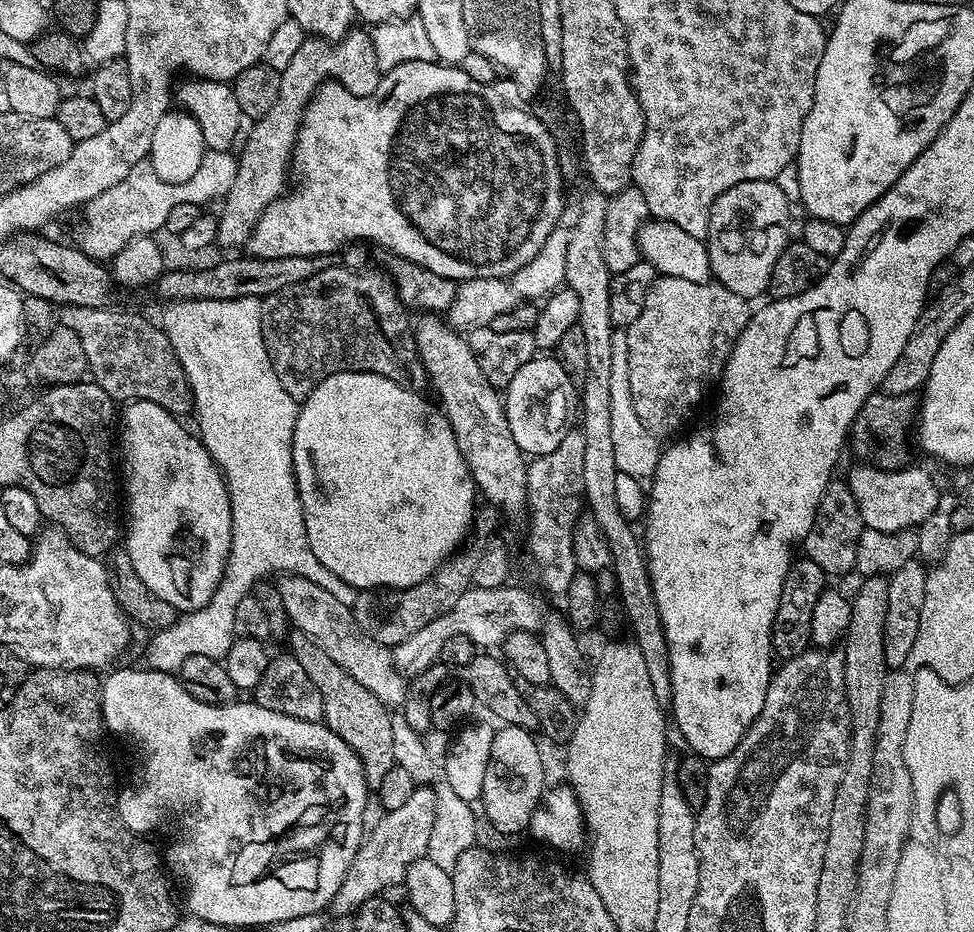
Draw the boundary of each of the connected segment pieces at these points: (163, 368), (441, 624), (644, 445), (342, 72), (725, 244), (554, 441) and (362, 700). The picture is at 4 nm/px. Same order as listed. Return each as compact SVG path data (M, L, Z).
M70 304L59 309L58 324L78 334L78 342L82 342L82 350L86 350L91 379L102 386L114 402L154 402L177 418L193 411L186 374L159 323L151 324L136 312L119 312L115 306L87 308Z
M475 586L468 588L446 614L434 618L434 622L422 626L418 634L410 634L406 642L391 645L394 666L405 676L411 678L422 674L439 661L442 654L442 646L448 639L455 636L465 636L474 642L477 649L492 650L490 648L503 645L506 637L511 632L536 632L543 629L546 619L546 611L542 605L536 601L536 596L532 592L527 592L524 588L510 588L503 586L496 589L480 589Z
M616 330L612 333L612 358L610 358L610 438L614 441L614 462L616 463L617 472L622 474L630 474L630 478L638 478L642 482L651 481L654 470L658 466L658 458L660 457L662 448L657 437L650 434L650 430L646 430L646 426L642 426L642 422L638 422L638 414L634 411L634 398L630 398L630 366L628 365L628 334L624 330Z
M349 30L341 40L329 42L319 38L306 38L302 42L302 46L298 46L294 58L290 58L290 62L286 62L284 68L279 69L280 85L278 86L278 98L274 102L274 106L270 106L270 110L258 121L251 125L252 129L243 137L244 149L238 152L236 161L236 177L234 178L234 186L230 186L230 190L222 198L224 209L218 212L220 225L218 226L218 234L216 235L216 244L224 248L236 248L247 245L248 239L252 237L252 231L256 228L256 224L262 218L262 214L275 200L281 199L282 192L276 187L280 184L280 179L284 176L284 171L289 171L290 161L292 159L292 147L296 145L296 135L300 129L300 120L304 117L305 106L312 101L312 96L317 88L322 84L335 82L340 84L346 90L350 90L350 94L355 96L369 96L374 94L374 90L380 85L381 70L378 66L378 58L374 56L374 46L372 45L372 37L367 31L356 32L357 30Z
M751 180L730 186L714 202L708 227L708 257L712 276L734 294L745 298L764 296L778 254L790 243L788 236L790 203L775 180Z
M544 354L526 362L526 366L522 366L522 370L518 370L518 374L514 374L508 383L502 399L504 413L510 422L510 434L514 434L514 442L518 442L525 457L550 454L550 450L562 442L566 431L564 423L574 412L574 385L566 370L562 370L560 363L551 355Z
M293 631L291 640L290 654L298 658L302 670L306 670L310 682L318 686L318 694L322 694L323 723L327 724L330 730L334 730L334 734L338 734L338 738L342 738L342 742L346 742L346 746L354 750L354 754L358 754L369 789L379 788L382 777L396 763L392 729L393 713L389 705L374 698L374 694L370 694L370 690L362 686L362 682L354 682L354 678L350 678L350 674L346 674L346 670L342 670L342 666L338 666L338 662L334 662L334 658L330 658L330 654L322 650L322 646L314 643L306 634Z

